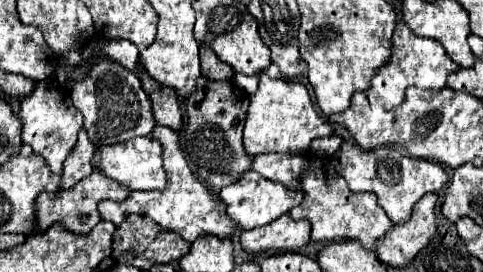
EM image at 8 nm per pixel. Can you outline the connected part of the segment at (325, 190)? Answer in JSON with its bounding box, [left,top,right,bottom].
[289,158,393,249]

